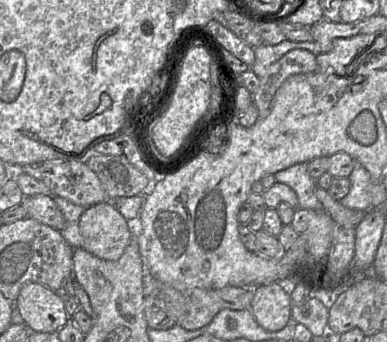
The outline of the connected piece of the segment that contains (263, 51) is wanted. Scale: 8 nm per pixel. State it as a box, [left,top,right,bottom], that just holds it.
[250,40,320,77]

